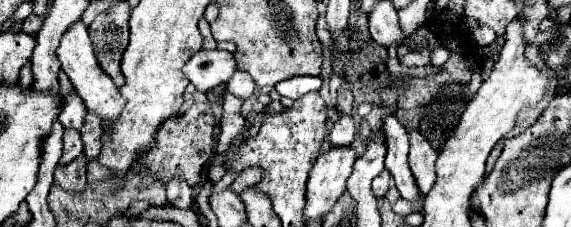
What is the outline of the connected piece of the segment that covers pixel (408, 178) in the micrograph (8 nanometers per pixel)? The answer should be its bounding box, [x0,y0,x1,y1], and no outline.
[384,115,420,205]

